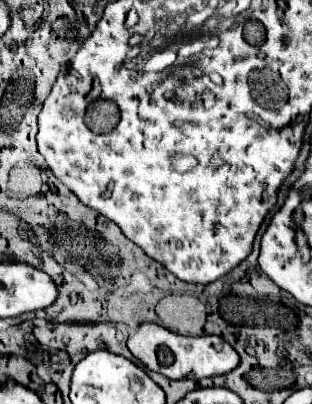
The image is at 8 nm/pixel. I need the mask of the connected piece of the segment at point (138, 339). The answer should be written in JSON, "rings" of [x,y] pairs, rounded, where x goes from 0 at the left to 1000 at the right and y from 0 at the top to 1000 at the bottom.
{"rings":[[[452,802],[446,817],[413,832],[407,861],[478,916],[516,921],[548,941],[580,941],[599,931],[644,941],[696,926],[728,926],[766,901],[766,876],[702,832],[580,832],[510,802]]]}

